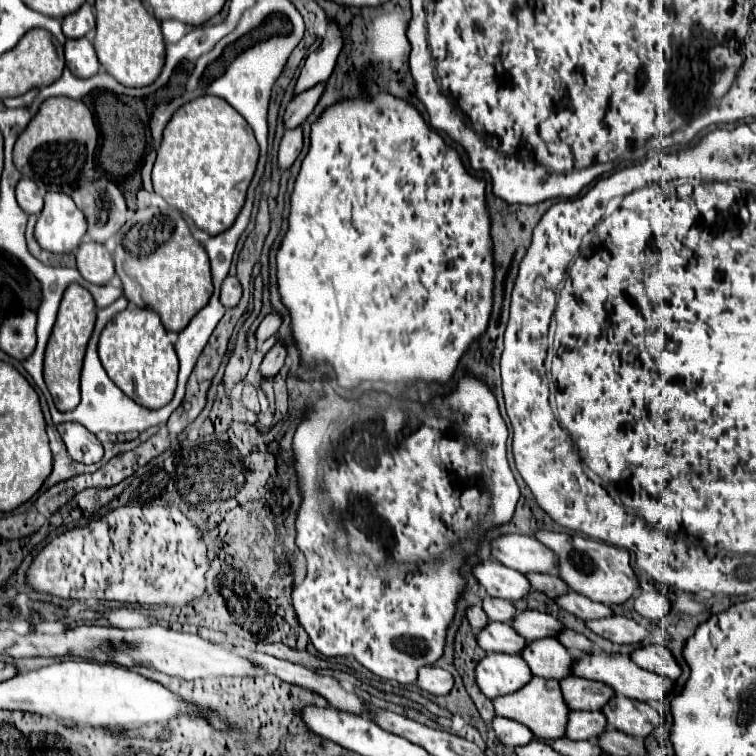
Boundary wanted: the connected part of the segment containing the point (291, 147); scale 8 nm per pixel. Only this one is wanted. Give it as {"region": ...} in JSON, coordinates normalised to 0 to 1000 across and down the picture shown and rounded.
{"region":[[[398,168],[380,171],[374,184],[372,184],[372,192],[369,192],[369,210],[366,210],[369,226],[382,224],[388,218],[388,213],[393,210],[393,205],[398,202],[398,197],[401,197],[401,173],[398,173]]]}

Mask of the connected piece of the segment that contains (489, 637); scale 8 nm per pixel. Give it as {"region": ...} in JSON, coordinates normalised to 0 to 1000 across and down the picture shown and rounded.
{"region":[[[648,821],[631,837],[634,856],[642,858],[644,864],[665,861],[665,864],[687,864],[692,853],[697,851],[692,843],[687,843],[673,824],[660,824]]]}

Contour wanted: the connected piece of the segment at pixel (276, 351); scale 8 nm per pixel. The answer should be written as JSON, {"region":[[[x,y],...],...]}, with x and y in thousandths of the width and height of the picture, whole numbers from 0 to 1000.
{"region":[[[364,454],[364,459],[351,470],[351,475],[348,475],[345,485],[343,485],[345,499],[348,499],[348,501],[361,501],[361,499],[369,493],[369,488],[374,485],[377,472],[380,472],[377,459],[374,459],[372,454]]]}

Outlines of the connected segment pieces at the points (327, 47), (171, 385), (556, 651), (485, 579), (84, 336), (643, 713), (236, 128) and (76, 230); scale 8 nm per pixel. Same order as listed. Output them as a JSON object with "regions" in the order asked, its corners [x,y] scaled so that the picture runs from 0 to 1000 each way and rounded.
{"regions":[[[[435,30],[433,46],[427,49],[427,57],[406,75],[406,81],[396,97],[396,104],[393,104],[390,120],[388,120],[390,126],[435,104],[435,99],[443,89],[446,73],[451,67],[451,60],[454,60],[454,52],[451,52],[448,38],[440,30]]],[[[171,403],[155,414],[134,440],[131,475],[147,504],[184,536],[210,541],[226,530],[234,509],[237,478],[231,459],[205,411]]],[[[708,845],[694,853],[689,861],[689,869],[702,882],[705,893],[724,896],[724,898],[745,898],[747,893],[755,893],[755,877],[761,874],[758,866],[739,853],[734,845]]],[[[636,742],[623,755],[626,755],[628,766],[652,790],[684,795],[700,784],[700,769],[694,766],[694,761],[663,747],[657,742]]],[[[94,374],[86,382],[78,403],[75,425],[60,462],[60,485],[57,485],[62,515],[78,544],[91,544],[104,536],[104,493],[107,493],[115,451],[126,433],[126,411],[128,411],[126,398],[112,380],[107,380],[104,374]]],[[[824,919],[808,922],[808,927],[798,933],[795,943],[811,964],[845,978],[864,970],[874,956],[874,946],[858,930],[829,925]]],[[[269,126],[237,142],[221,163],[202,218],[202,253],[253,287],[263,303],[287,311],[316,284],[340,208],[343,192],[321,155],[300,134]]],[[[60,255],[60,274],[46,295],[49,321],[67,335],[94,335],[112,311],[110,282],[86,255]]]]}

